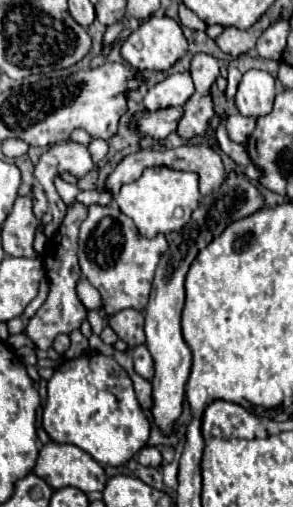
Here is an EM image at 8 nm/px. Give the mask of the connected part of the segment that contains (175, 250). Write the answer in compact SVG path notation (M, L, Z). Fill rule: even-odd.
M229 170L223 184L217 186L211 194L201 198L199 208L193 212L191 220L179 230L169 244L167 252L161 256L161 262L155 270L155 280L151 288L149 306L145 310L145 336L147 336L147 348L155 360L155 378L153 384L153 416L159 428L169 434L173 428L173 422L181 414L181 404L185 396L185 382L189 378L191 370L191 350L185 344L181 336L181 310L185 306L185 286L183 280L187 276L187 270L201 248L205 248L211 240L215 240L229 224L247 218L255 214L257 210L265 208L265 198L259 192L257 186L253 186L245 174L237 170Z

